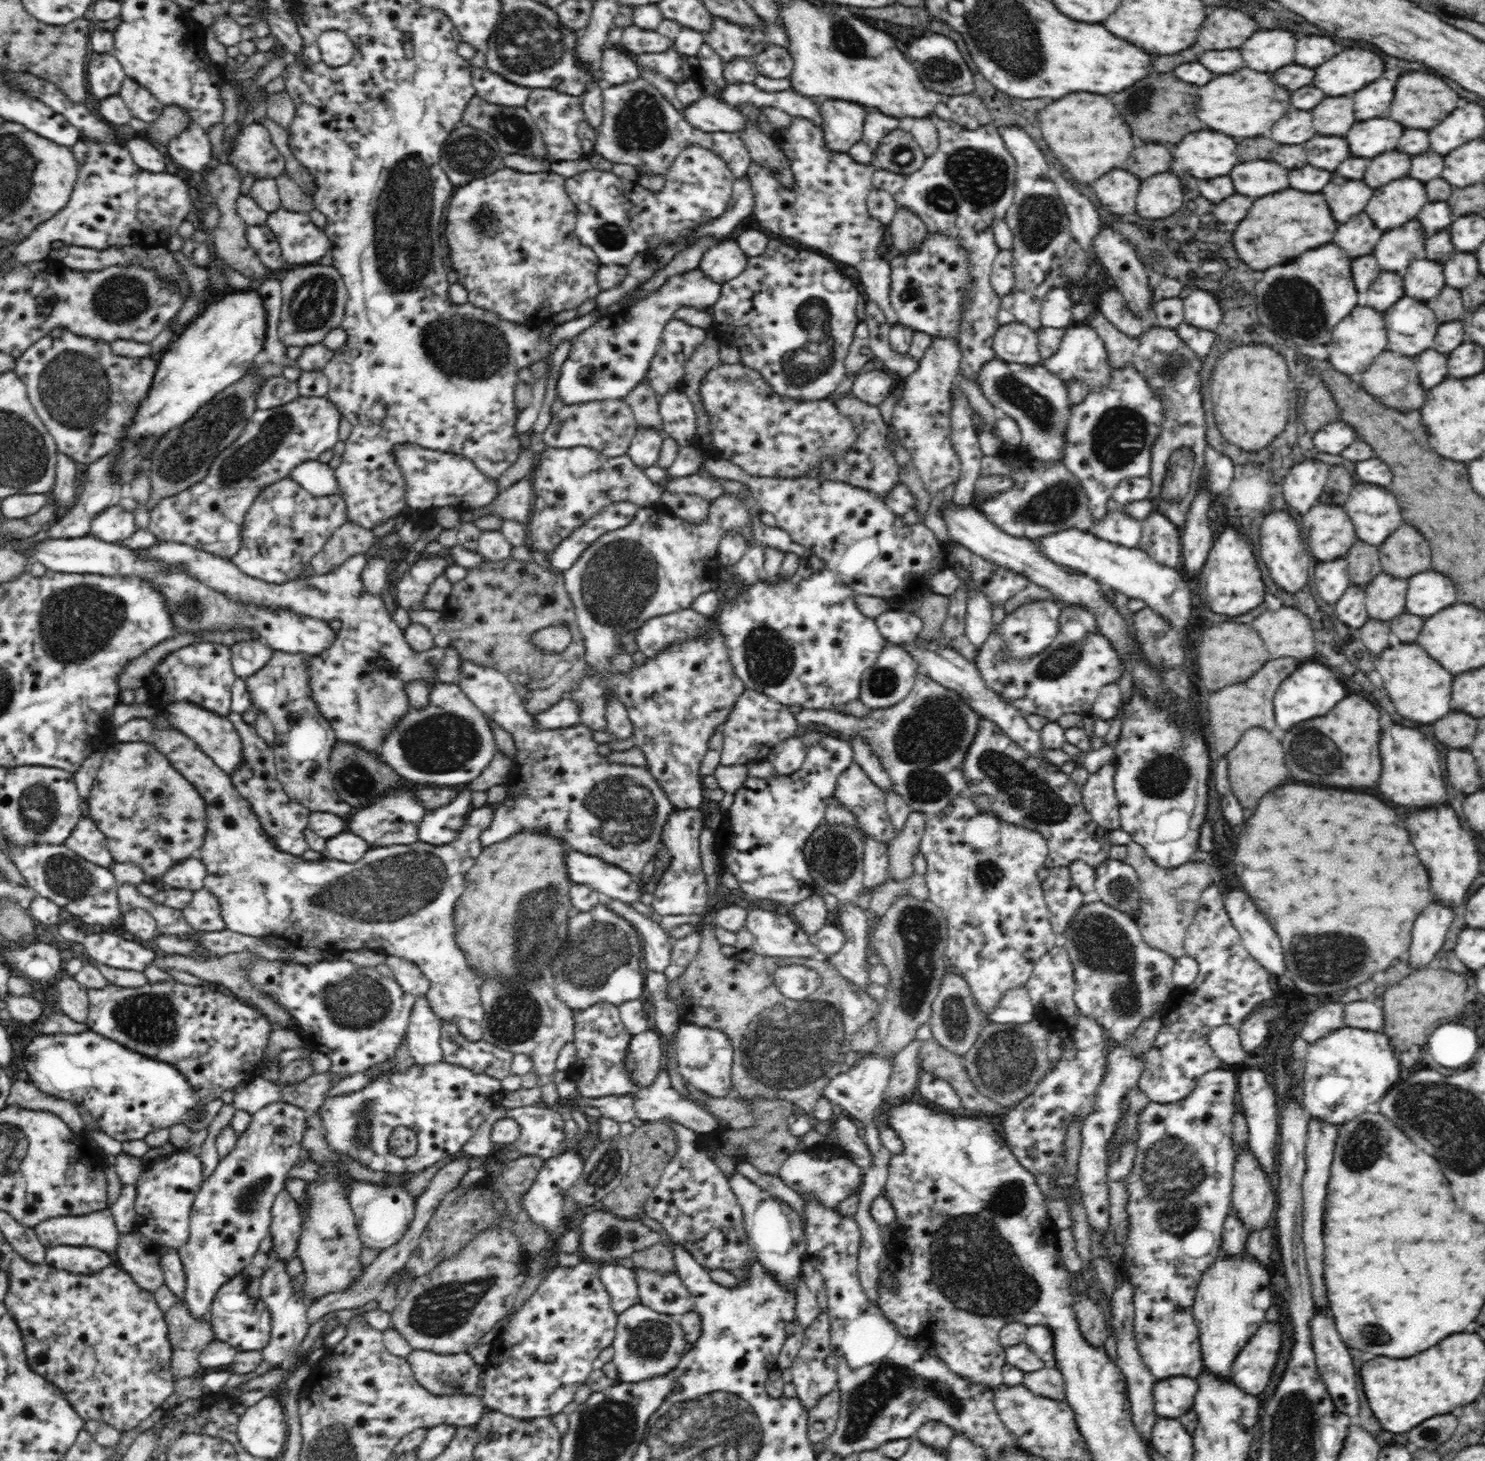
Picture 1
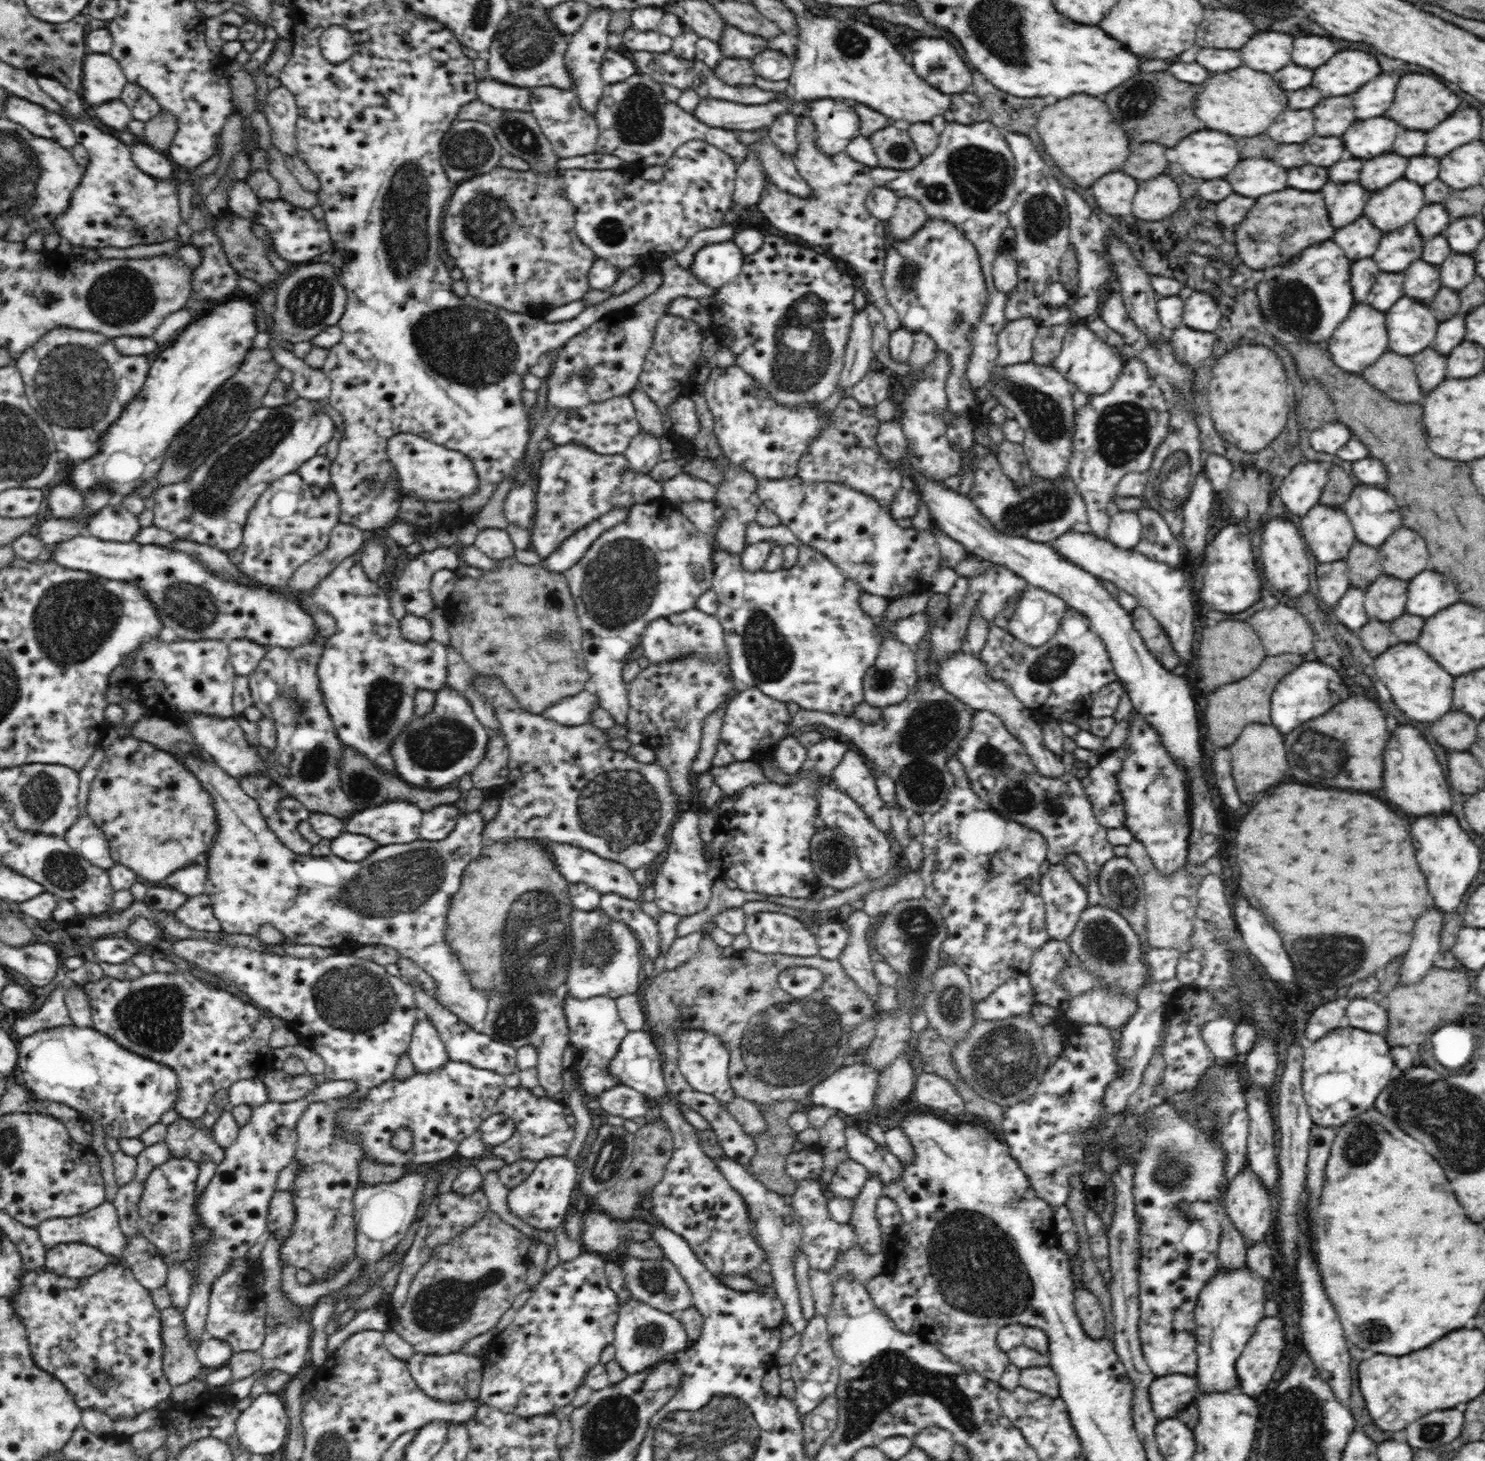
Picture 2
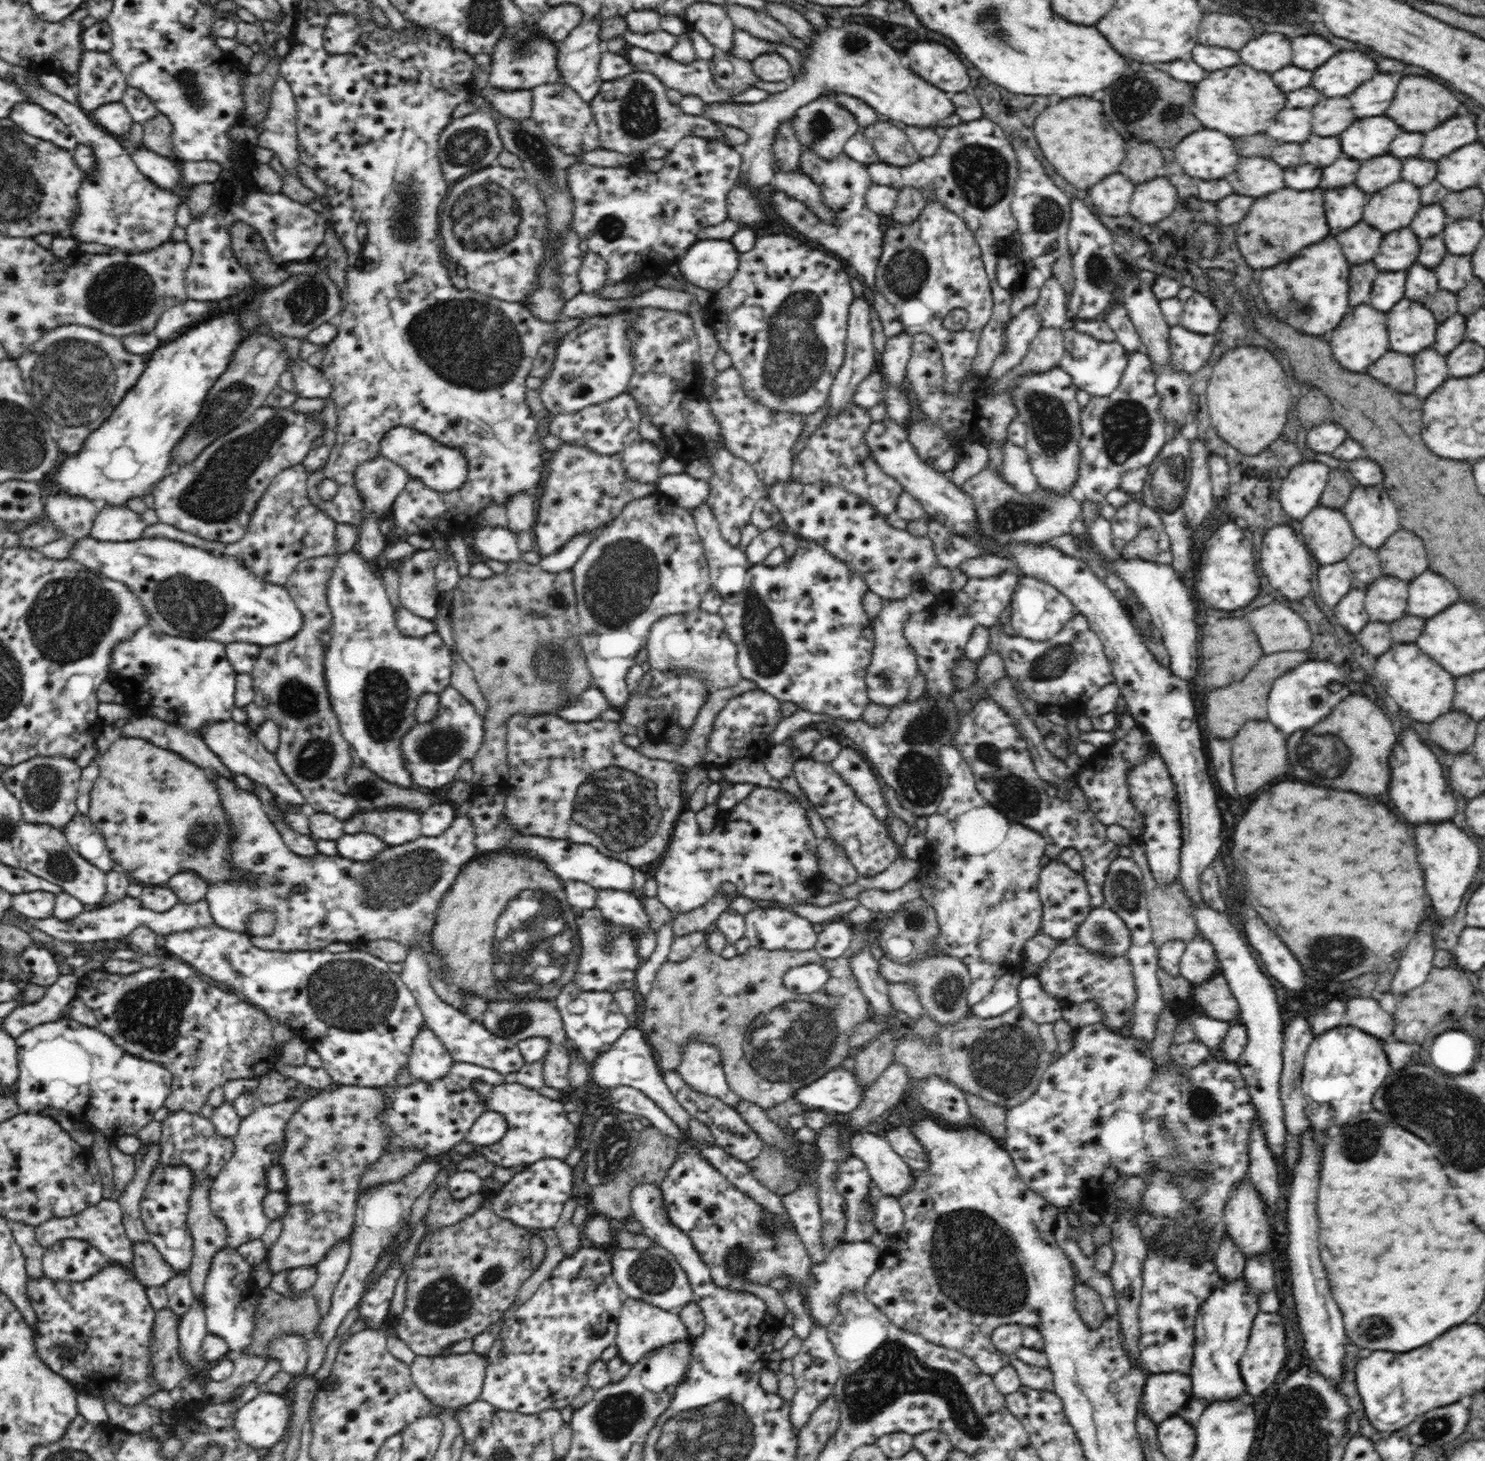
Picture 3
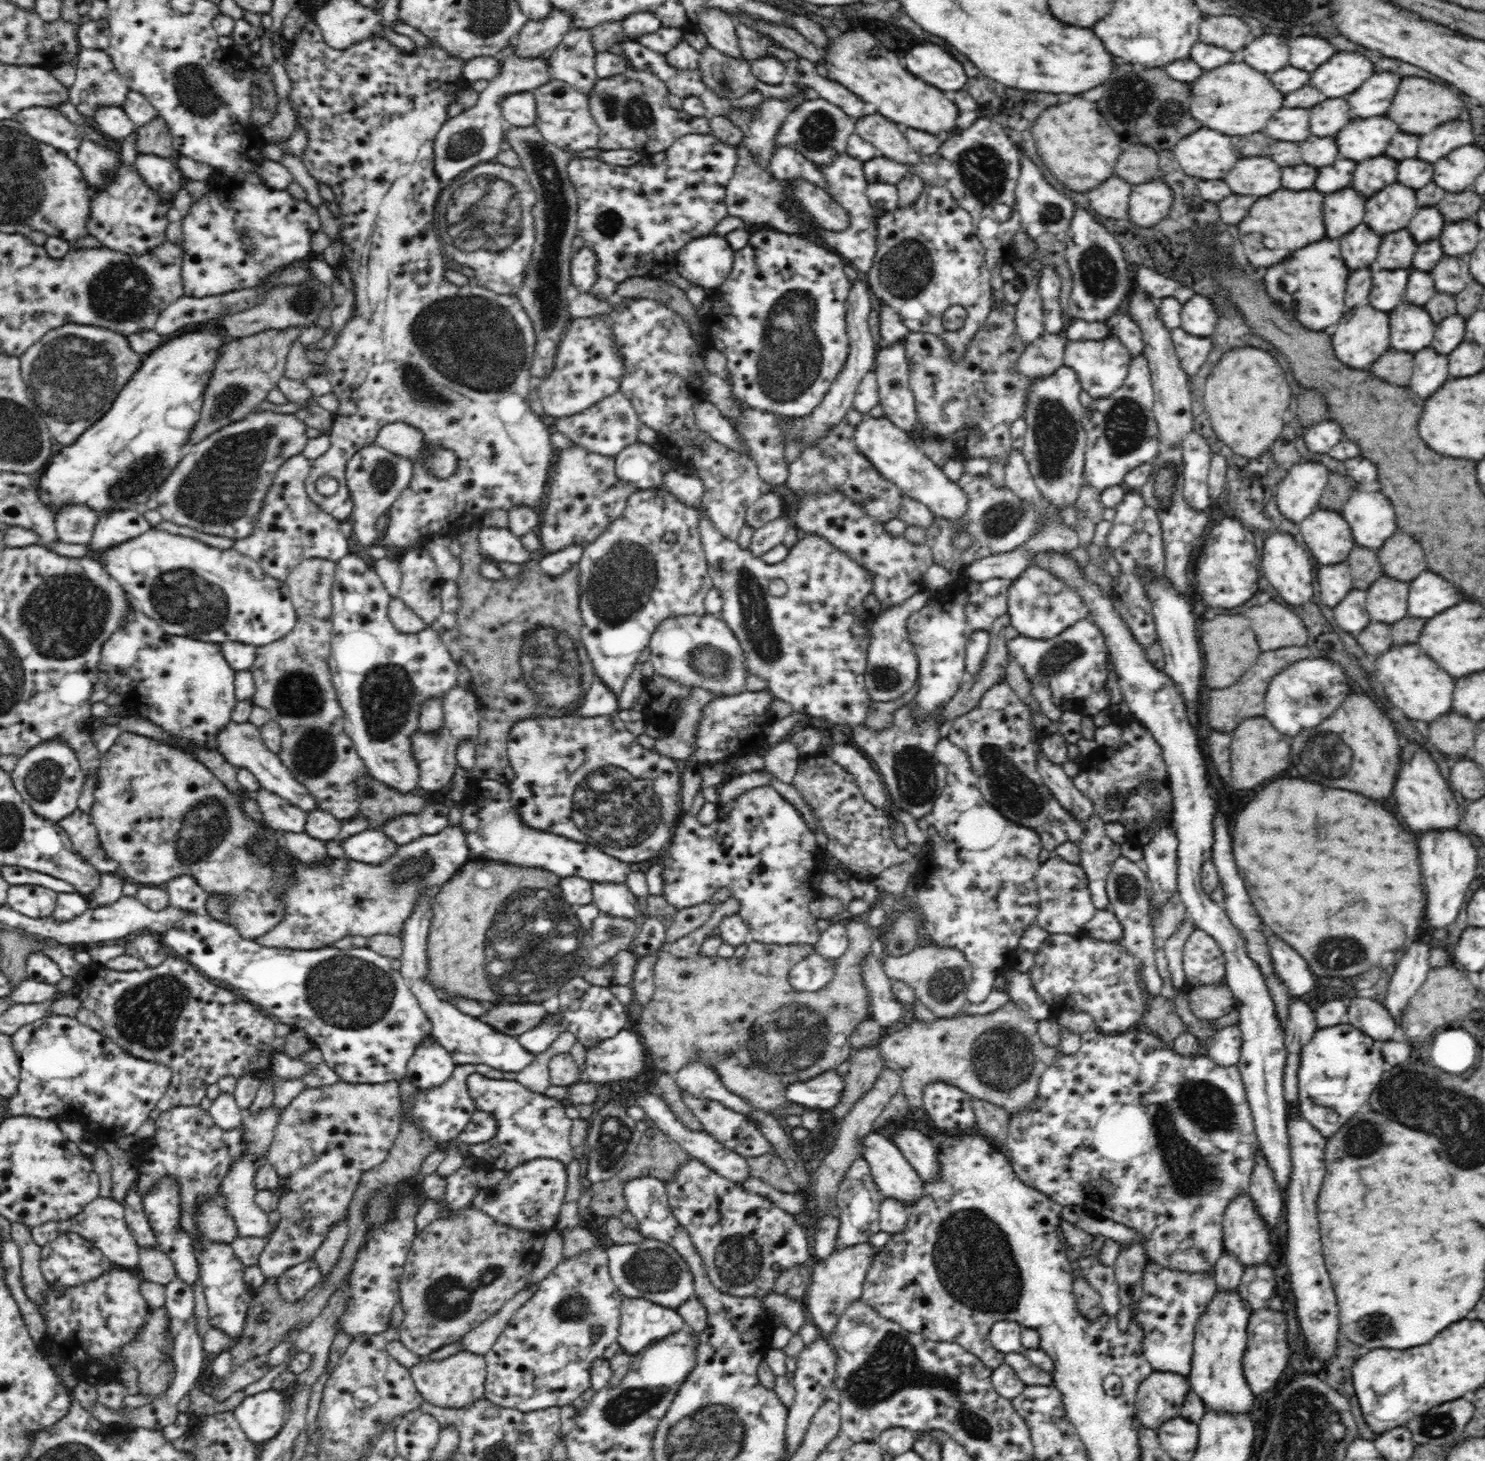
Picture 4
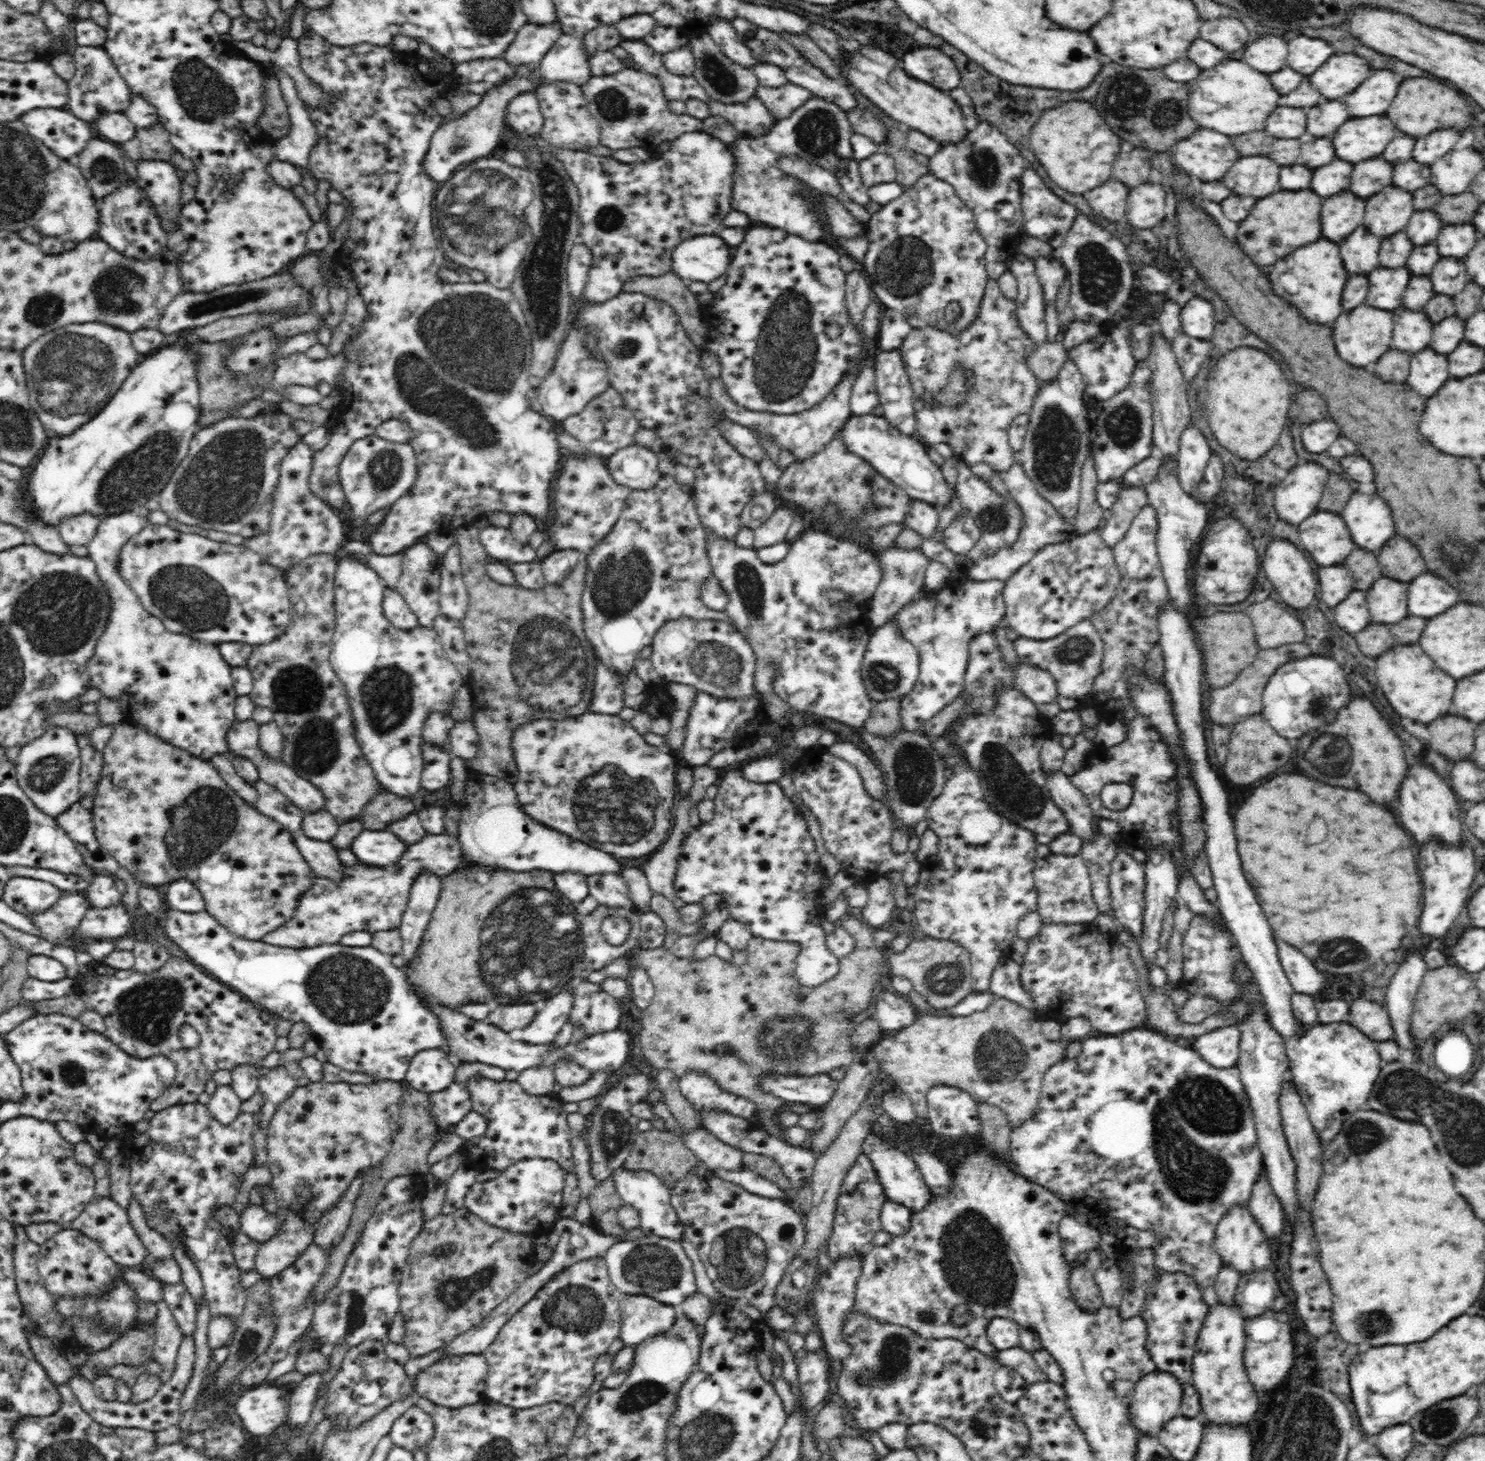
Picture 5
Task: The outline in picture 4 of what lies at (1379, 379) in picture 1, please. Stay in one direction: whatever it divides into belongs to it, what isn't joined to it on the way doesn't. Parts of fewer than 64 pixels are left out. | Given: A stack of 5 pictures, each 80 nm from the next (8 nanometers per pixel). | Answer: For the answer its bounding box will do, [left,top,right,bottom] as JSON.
[1368,352,1412,386]

